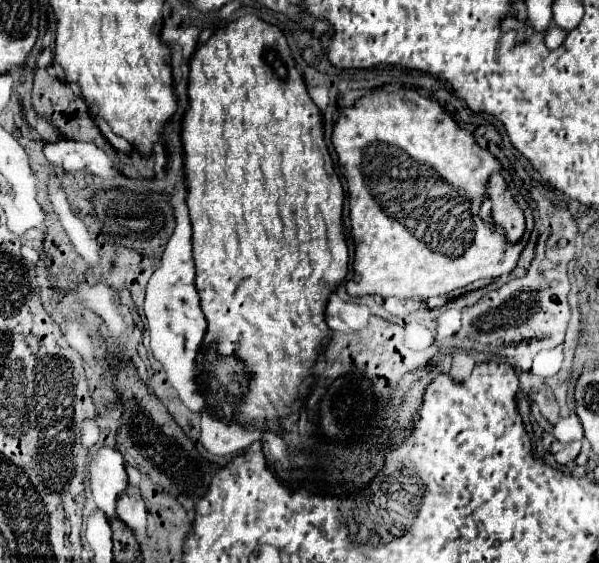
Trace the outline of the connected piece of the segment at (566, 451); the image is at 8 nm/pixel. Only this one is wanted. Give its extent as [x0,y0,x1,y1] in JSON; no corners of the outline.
[551,441,581,465]

